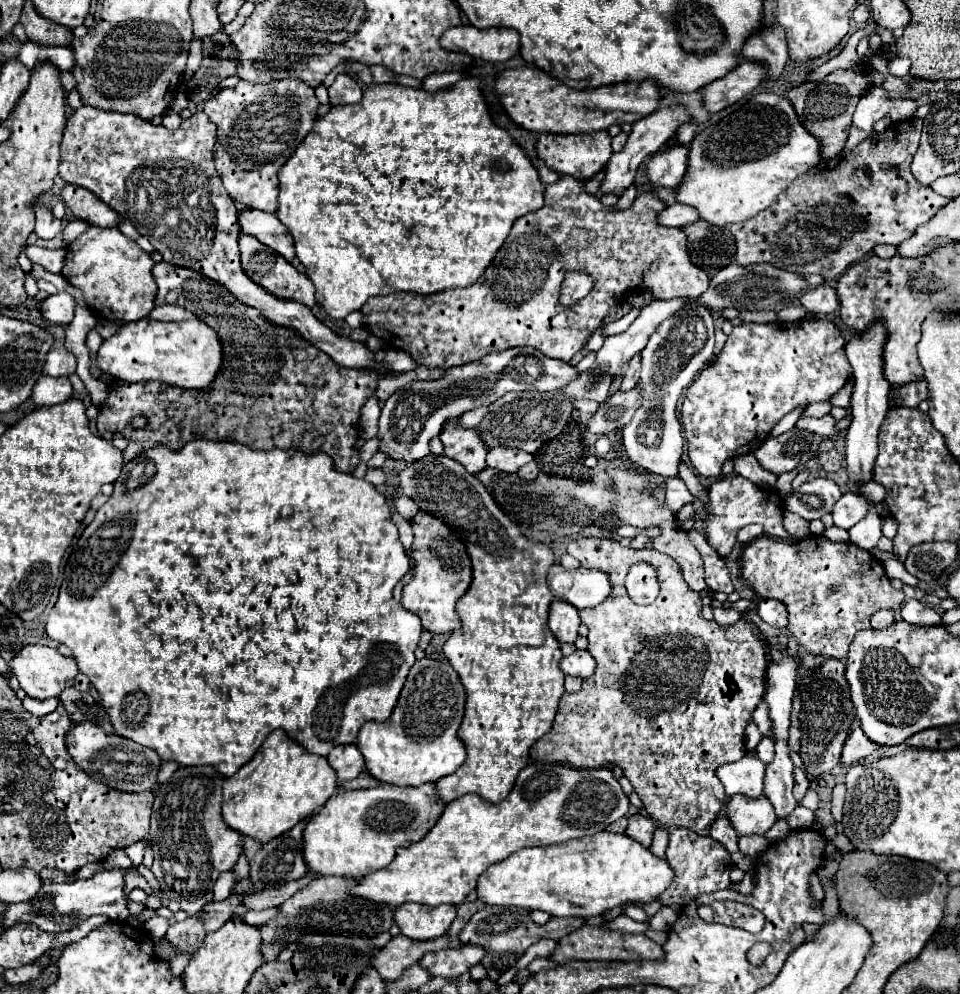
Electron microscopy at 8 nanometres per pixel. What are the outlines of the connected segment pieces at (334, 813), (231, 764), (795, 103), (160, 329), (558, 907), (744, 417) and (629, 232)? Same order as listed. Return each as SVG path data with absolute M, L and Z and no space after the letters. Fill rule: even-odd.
M379 784L369 790L333 794L325 806L307 820L303 830L303 858L315 874L335 874L359 880L369 872L385 868L399 846L419 842L435 826L445 802L435 796L435 784L419 788L391 788Z
M193 440L183 450L155 446L123 466L113 494L79 536L63 572L57 604L47 616L47 636L73 650L79 670L89 676L101 694L115 734L155 750L161 760L177 762L179 766L213 766L219 774L233 776L255 756L273 730L285 730L307 752L327 756L335 746L355 744L357 732L365 722L381 722L391 716L405 678L415 664L413 652L423 630L419 616L401 608L393 598L393 586L407 570L409 558L399 540L397 526L391 522L385 496L367 480L337 472L331 466L331 458L321 452L319 456L303 456L303 452L293 448L253 450L235 442L211 440ZM143 496L147 496L149 506L139 510L141 504L147 504Z
M835 70L829 76L825 76L819 82L807 82L799 88L793 88L791 92L785 92L785 98L795 108L795 114L799 116L799 122L805 126L805 130L815 136L821 144L821 160L831 160L839 154L839 150L845 148L851 118L855 112L855 106L859 102L859 94L867 92L871 88L871 80L867 74L857 74L851 70Z
M143 318L119 326L111 338L103 340L97 364L103 372L127 382L159 380L181 388L207 388L221 366L221 344L215 330L201 320L159 322Z
M597 832L589 838L569 840L565 844L551 844L543 848L521 848L511 858L493 864L487 868L477 880L477 896L485 904L493 906L521 906L527 910L543 910L551 916L601 916L603 912L627 904L631 900L637 902L653 902L659 892L671 884L673 872L667 860L653 856L647 848L639 846L639 842L631 840L627 834L615 832Z
M825 318L735 326L723 350L687 388L681 406L681 424L693 468L701 476L719 478L727 458L755 452L785 414L807 402L829 400L849 376L845 340Z
M563 176L559 182L545 188L545 204L533 214L515 220L503 248L493 258L491 266L483 272L475 284L467 288L443 290L439 294L387 294L369 298L363 308L363 326L369 334L399 346L415 362L427 368L451 368L467 364L489 352L501 352L515 346L533 346L543 356L569 362L591 338L591 334L601 326L603 316L611 306L617 304L629 290L641 286L653 290L655 298L697 298L709 288L707 272L691 264L687 256L687 236L681 228L663 228L655 224L655 216L665 208L665 204L653 194L643 192L635 198L629 210L607 210L595 196L583 190L583 180ZM583 270L591 272L595 286L575 308L561 308L557 302L561 280L565 272Z

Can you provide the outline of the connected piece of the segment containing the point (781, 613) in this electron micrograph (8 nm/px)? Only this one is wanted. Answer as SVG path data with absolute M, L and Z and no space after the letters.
M763 598L757 604L757 614L761 616L763 622L775 626L775 628L785 628L787 626L787 606L781 600L775 598Z

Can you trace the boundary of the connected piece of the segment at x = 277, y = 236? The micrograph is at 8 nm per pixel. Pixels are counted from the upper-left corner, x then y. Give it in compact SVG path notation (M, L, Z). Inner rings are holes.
M245 208L239 212L239 226L243 234L257 238L261 244L279 252L285 260L293 260L293 240L287 228L279 224L279 218L269 212L259 212L255 208Z

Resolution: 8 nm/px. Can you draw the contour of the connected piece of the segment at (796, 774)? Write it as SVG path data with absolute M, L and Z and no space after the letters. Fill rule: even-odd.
M795 768L793 770L793 778L795 778L795 786L793 786L793 796L795 796L795 800L799 802L803 796L805 796L805 792L807 792L807 786L809 786L809 782L807 782L807 776L805 776L805 772L803 772L803 768Z

